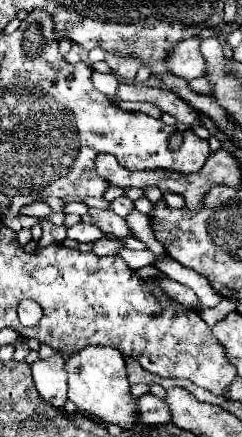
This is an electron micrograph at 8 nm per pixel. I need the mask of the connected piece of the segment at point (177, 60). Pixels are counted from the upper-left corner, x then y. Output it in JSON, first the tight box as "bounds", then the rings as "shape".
{"bounds":[166,37,206,81],"shape":[[[192,37],[188,41],[182,41],[166,59],[168,69],[176,77],[184,77],[186,81],[192,81],[196,77],[206,75],[206,61],[200,53],[202,37]]]}

